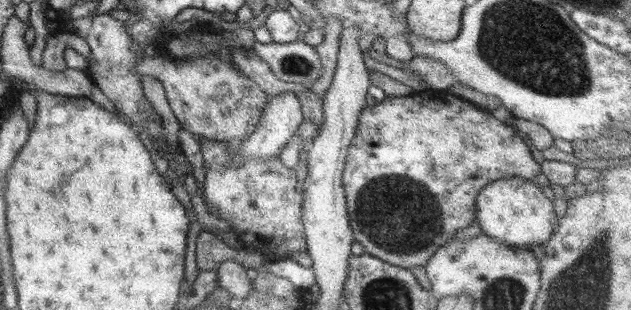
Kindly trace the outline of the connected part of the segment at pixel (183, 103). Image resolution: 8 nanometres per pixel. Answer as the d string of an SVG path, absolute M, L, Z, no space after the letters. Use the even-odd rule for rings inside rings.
M165 53L153 57L143 55L136 64L136 72L142 77L152 75L163 84L180 129L187 130L195 139L245 140L257 130L261 111L270 99L255 81L223 58L205 56L179 62Z

